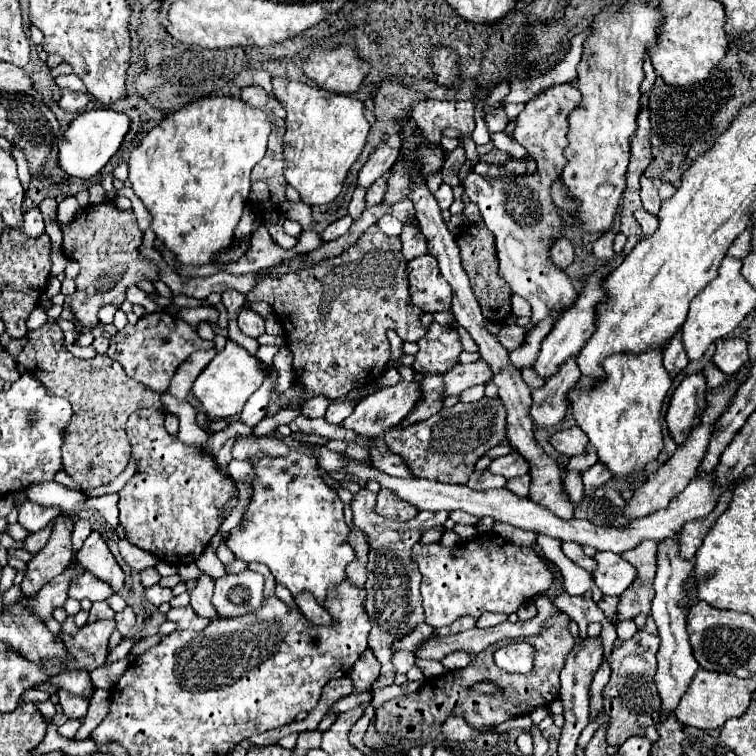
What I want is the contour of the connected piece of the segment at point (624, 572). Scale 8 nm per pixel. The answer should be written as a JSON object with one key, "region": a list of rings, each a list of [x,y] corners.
{"region":[[[598,552],[594,582],[603,595],[620,597],[636,580],[638,570],[616,552]]]}

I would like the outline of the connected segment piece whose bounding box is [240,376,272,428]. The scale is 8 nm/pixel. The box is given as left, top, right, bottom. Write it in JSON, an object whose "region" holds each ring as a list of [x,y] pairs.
{"region":[[[270,376],[266,378],[266,384],[262,384],[262,388],[258,388],[258,392],[254,392],[254,396],[248,398],[242,414],[240,414],[240,422],[256,428],[258,422],[266,416],[266,406],[268,406],[268,398],[270,398],[270,388],[272,388],[272,380]]]}

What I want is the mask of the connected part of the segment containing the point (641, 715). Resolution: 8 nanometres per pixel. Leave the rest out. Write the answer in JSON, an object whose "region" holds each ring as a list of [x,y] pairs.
{"region":[[[636,632],[634,638],[622,644],[622,648],[606,650],[606,654],[610,654],[612,676],[602,696],[604,696],[604,710],[610,716],[608,724],[610,746],[622,746],[632,736],[646,736],[646,728],[660,722],[660,694],[654,682],[658,648],[660,648],[658,636],[652,636],[648,632]]]}

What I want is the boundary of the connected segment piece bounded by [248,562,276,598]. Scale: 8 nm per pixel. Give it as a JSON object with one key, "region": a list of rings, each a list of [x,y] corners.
{"region":[[[252,562],[249,563],[248,569],[259,572],[263,575],[265,580],[263,596],[266,596],[266,598],[272,598],[274,588],[276,588],[276,578],[272,576],[272,572],[270,572],[268,566],[261,563]]]}

